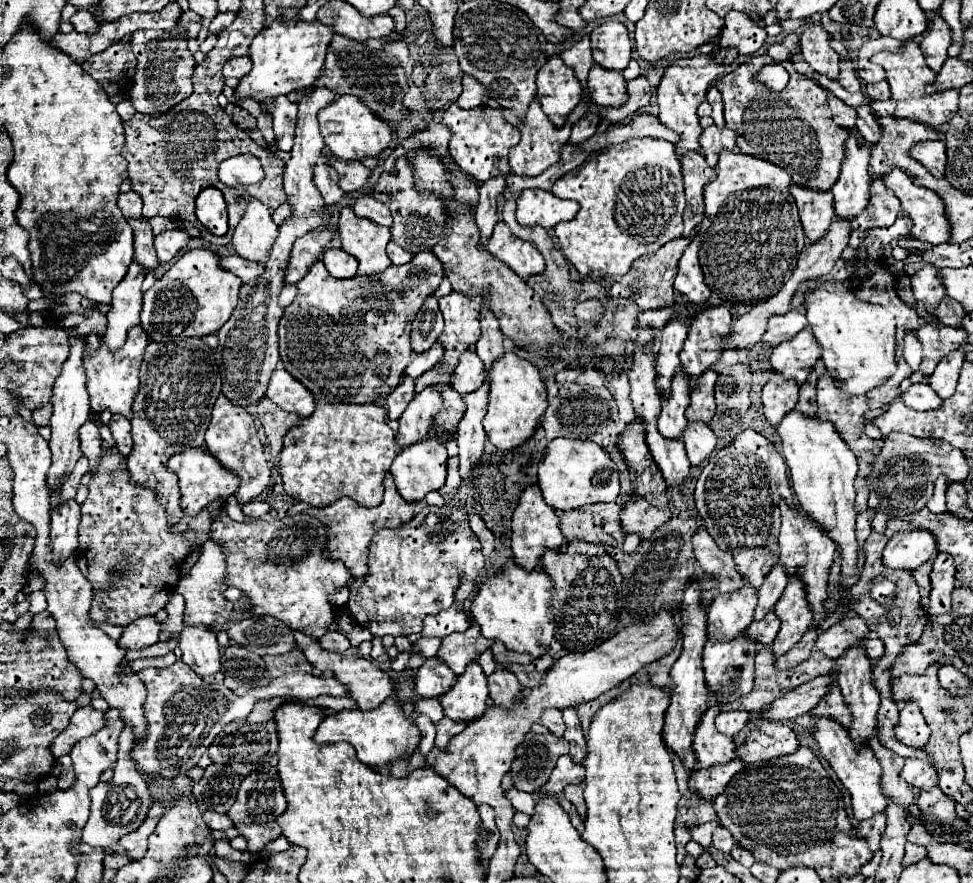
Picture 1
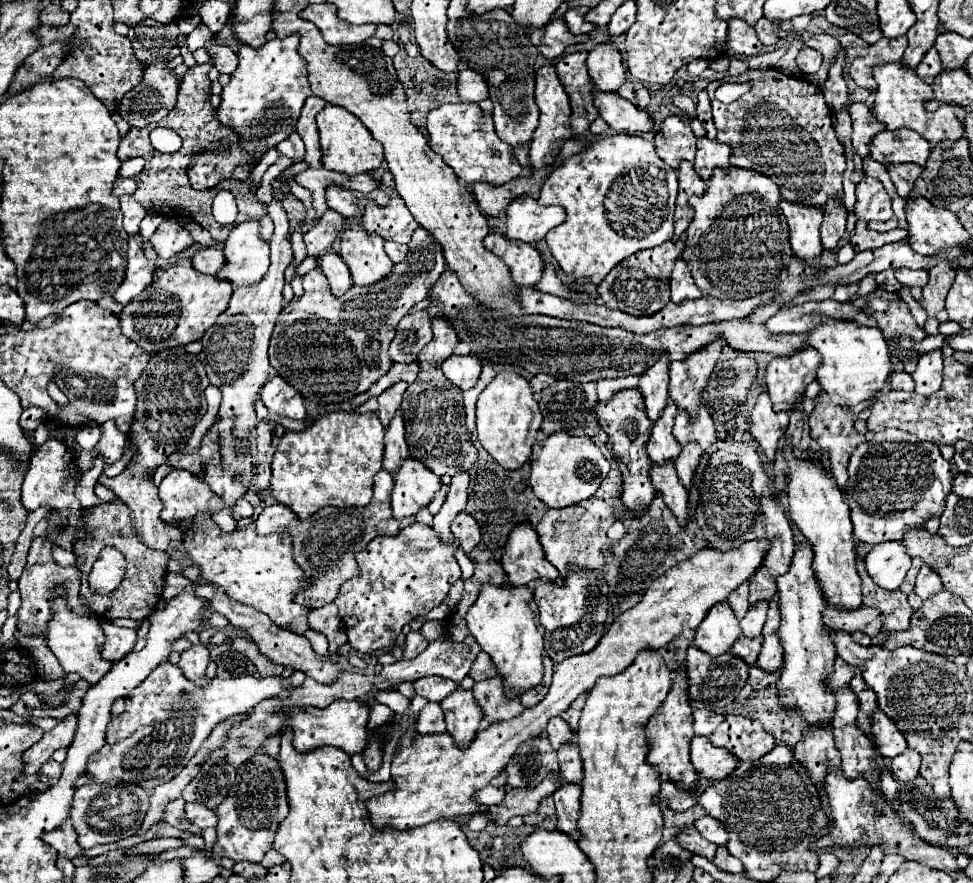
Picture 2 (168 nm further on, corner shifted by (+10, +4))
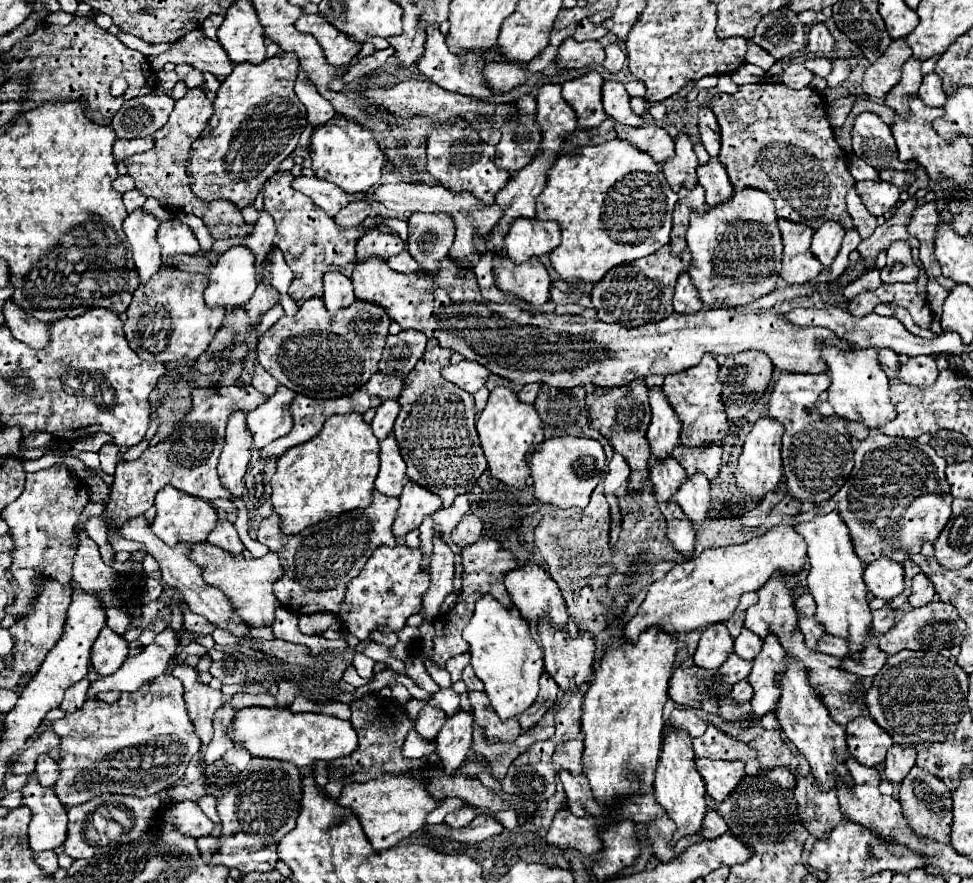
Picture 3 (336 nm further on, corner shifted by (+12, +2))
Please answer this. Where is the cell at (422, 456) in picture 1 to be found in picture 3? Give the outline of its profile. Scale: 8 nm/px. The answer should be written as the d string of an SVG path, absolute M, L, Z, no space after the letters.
M413 481L405 485L399 501L401 507L393 523L395 537L405 537L409 531L419 529L419 525L427 515L433 515L437 509L441 509L441 499Z

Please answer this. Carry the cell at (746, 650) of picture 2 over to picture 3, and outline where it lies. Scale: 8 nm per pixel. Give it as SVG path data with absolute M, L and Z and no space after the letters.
M735 653L717 669L717 675L721 677L721 681L725 685L735 685L739 681L743 681L749 673L751 673L751 661L743 661L741 657L737 657Z

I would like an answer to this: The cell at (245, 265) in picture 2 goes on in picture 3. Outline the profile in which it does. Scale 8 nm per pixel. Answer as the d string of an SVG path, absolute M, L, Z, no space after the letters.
M231 247L209 273L205 303L207 307L237 309L251 299L255 287L257 273L253 253L247 247Z

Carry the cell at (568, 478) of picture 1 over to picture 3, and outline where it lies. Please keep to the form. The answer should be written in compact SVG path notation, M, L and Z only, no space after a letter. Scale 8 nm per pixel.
M563 435L543 441L539 451L533 453L533 457L529 459L529 469L535 497L541 503L549 503L559 509L587 507L589 497L605 471L605 451L601 443L591 437Z

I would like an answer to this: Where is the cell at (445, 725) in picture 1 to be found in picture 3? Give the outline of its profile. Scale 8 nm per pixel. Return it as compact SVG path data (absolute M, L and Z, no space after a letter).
M425 705L425 707L419 711L417 719L415 719L415 731L417 731L423 739L433 741L433 739L437 737L437 733L441 731L441 727L443 727L445 721L447 721L447 717L445 717L445 713L443 713L441 709L435 709L433 705Z

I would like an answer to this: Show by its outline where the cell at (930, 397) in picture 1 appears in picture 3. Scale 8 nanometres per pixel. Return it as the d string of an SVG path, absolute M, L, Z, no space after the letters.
M887 347L877 349L877 353L879 353L879 363L881 363L883 371L887 373L887 377L895 379L899 375L899 355Z

